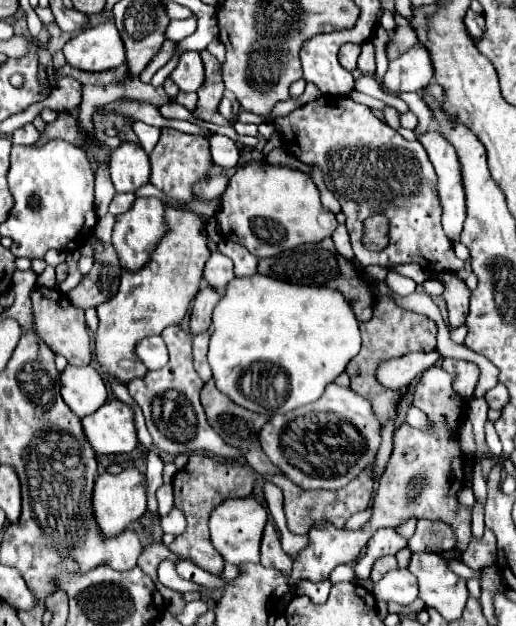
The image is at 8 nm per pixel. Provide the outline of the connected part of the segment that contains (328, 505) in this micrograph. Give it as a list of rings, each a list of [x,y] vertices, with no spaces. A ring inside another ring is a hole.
[[[369,466],[369,470],[363,470],[353,482],[349,482],[349,486],[343,486],[343,490],[301,490],[299,486],[295,486],[289,478],[277,474],[267,474],[267,476],[257,476],[257,480],[263,478],[267,482],[273,482],[275,486],[279,486],[283,490],[285,496],[285,516],[287,516],[287,526],[289,532],[293,534],[307,534],[309,528],[321,520],[331,522],[335,527],[342,528],[349,516],[353,516],[359,510],[365,510],[369,506],[371,494],[373,494],[373,484],[375,484],[375,476],[373,476],[373,466]]]

